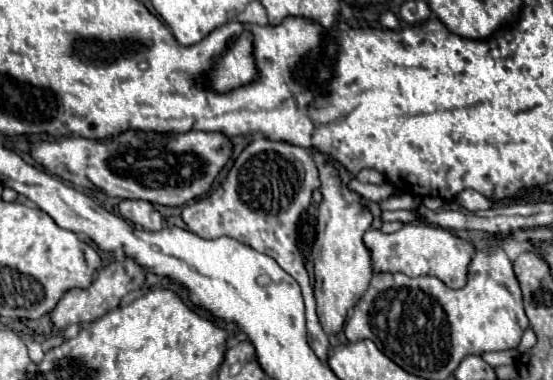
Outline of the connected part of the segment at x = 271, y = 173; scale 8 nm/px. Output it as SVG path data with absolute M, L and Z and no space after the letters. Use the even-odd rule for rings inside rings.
M257 136L235 160L233 168L227 174L227 180L209 196L195 200L183 208L183 220L191 232L205 240L217 240L229 236L241 240L257 252L271 256L289 276L297 280L303 292L307 308L307 338L315 356L325 364L329 354L329 338L319 322L315 310L315 296L309 282L305 260L297 246L297 228L303 210L311 202L311 192L319 188L319 174L313 164L313 158L307 148L293 146L289 142L269 140ZM273 212L279 212L275 218ZM277 222L271 234L271 226Z

